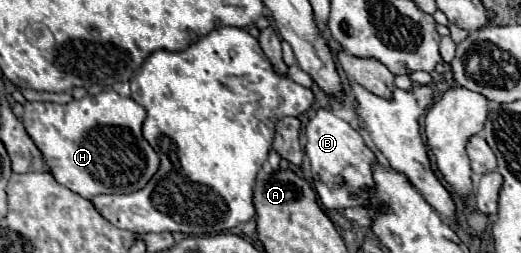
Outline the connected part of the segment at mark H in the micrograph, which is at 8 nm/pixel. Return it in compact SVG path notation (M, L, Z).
M101 91L99 95L87 95L83 99L59 105L59 103L25 103L21 123L33 143L43 153L47 165L51 165L53 177L69 187L73 193L91 199L101 193L133 193L147 185L147 181L159 169L159 157L153 147L141 135L141 123L145 109L131 97L121 97L115 91Z

